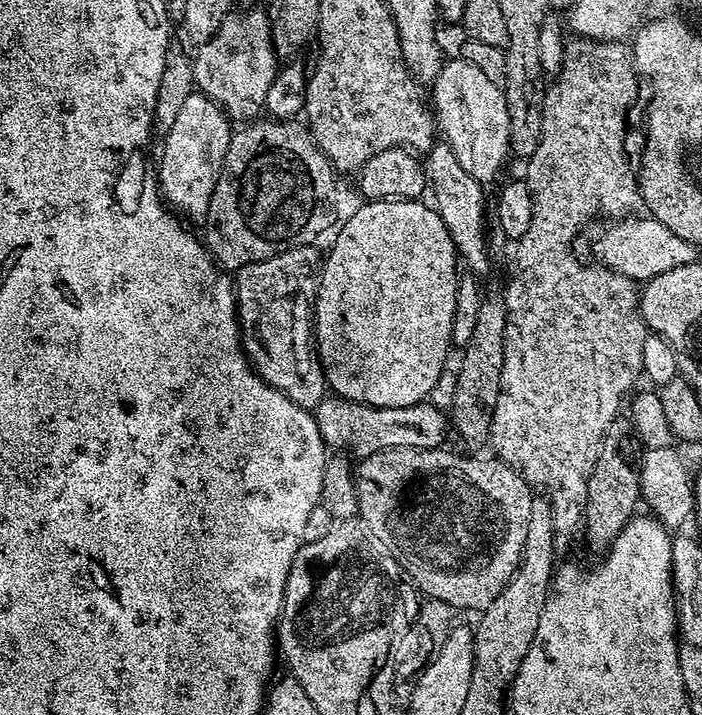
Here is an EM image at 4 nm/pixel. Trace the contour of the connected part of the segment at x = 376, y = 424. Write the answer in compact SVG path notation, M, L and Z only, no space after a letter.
M328 394L322 402L318 402L314 415L325 445L332 450L347 450L353 457L356 455L356 458L387 448L438 448L445 443L444 435L450 432L449 417L431 402L401 408L375 408Z

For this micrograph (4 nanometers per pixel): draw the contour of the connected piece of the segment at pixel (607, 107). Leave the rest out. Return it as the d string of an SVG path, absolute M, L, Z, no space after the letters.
M587 38L569 39L564 46L563 67L555 73L553 84L547 85L544 94L544 117L542 118L542 134L538 138L538 150L526 162L526 179L528 189L534 202L534 214L530 218L530 230L522 234L520 240L515 241L516 248L516 273L508 284L508 293L502 296L502 303L508 309L508 321L504 331L504 349L502 350L502 382L496 409L492 415L492 430L490 433L491 447L496 447L495 455L504 463L509 464L515 472L523 478L533 489L541 488L543 495L552 505L552 517L554 518L554 530L556 531L556 551L564 554L568 548L568 536L572 531L581 527L584 518L584 507L586 506L586 490L590 474L594 474L594 462L598 462L598 454L602 454L602 442L606 438L606 430L618 419L616 412L624 395L636 384L636 379L641 379L644 367L642 366L642 346L646 346L646 338L650 334L648 327L638 311L640 306L640 292L637 285L627 276L609 274L607 271L596 268L579 268L572 261L568 251L576 240L583 224L591 222L595 216L610 216L606 218L624 218L635 213L641 207L640 185L634 164L628 161L624 153L624 127L628 124L628 111L636 100L636 80L638 73L632 62L629 49L620 42L601 42Z

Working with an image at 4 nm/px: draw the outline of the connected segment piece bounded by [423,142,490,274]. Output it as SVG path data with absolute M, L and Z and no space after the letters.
M446 142L433 143L423 161L424 175L428 177L428 188L436 195L434 207L448 228L450 238L454 242L459 259L468 263L467 271L481 274L488 268L488 238L486 223L484 224L484 188L485 185L469 174L462 162L454 158L454 150Z

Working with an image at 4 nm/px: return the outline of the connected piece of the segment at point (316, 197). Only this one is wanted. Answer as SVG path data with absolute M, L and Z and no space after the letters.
M296 118L264 119L253 119L233 131L214 194L210 198L208 214L202 221L204 247L224 270L239 270L247 264L274 258L288 248L311 245L315 241L312 239L322 235L332 220L332 195L336 192L337 177L331 162L312 141L312 133Z

